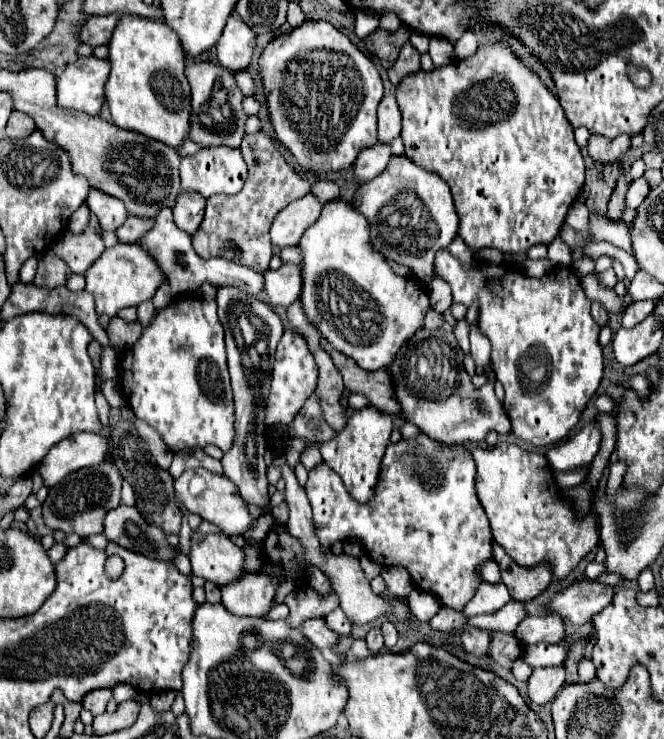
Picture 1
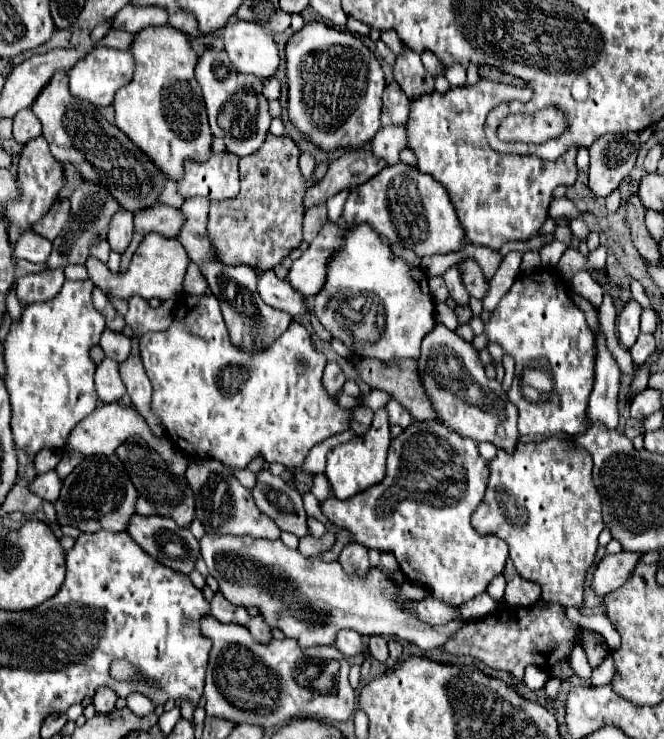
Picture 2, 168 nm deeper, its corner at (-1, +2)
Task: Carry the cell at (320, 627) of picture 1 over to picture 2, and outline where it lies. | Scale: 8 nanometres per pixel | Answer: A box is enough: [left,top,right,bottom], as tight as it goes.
[335,630,363,656]

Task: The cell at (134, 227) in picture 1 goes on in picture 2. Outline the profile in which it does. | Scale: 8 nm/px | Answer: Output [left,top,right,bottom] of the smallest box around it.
[135,204,185,236]

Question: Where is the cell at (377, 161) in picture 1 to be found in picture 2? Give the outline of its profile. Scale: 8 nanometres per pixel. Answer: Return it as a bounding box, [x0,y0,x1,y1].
[371,126,407,164]

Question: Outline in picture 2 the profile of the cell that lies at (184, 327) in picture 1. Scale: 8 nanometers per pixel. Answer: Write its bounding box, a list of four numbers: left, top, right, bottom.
[139,296,353,494]

